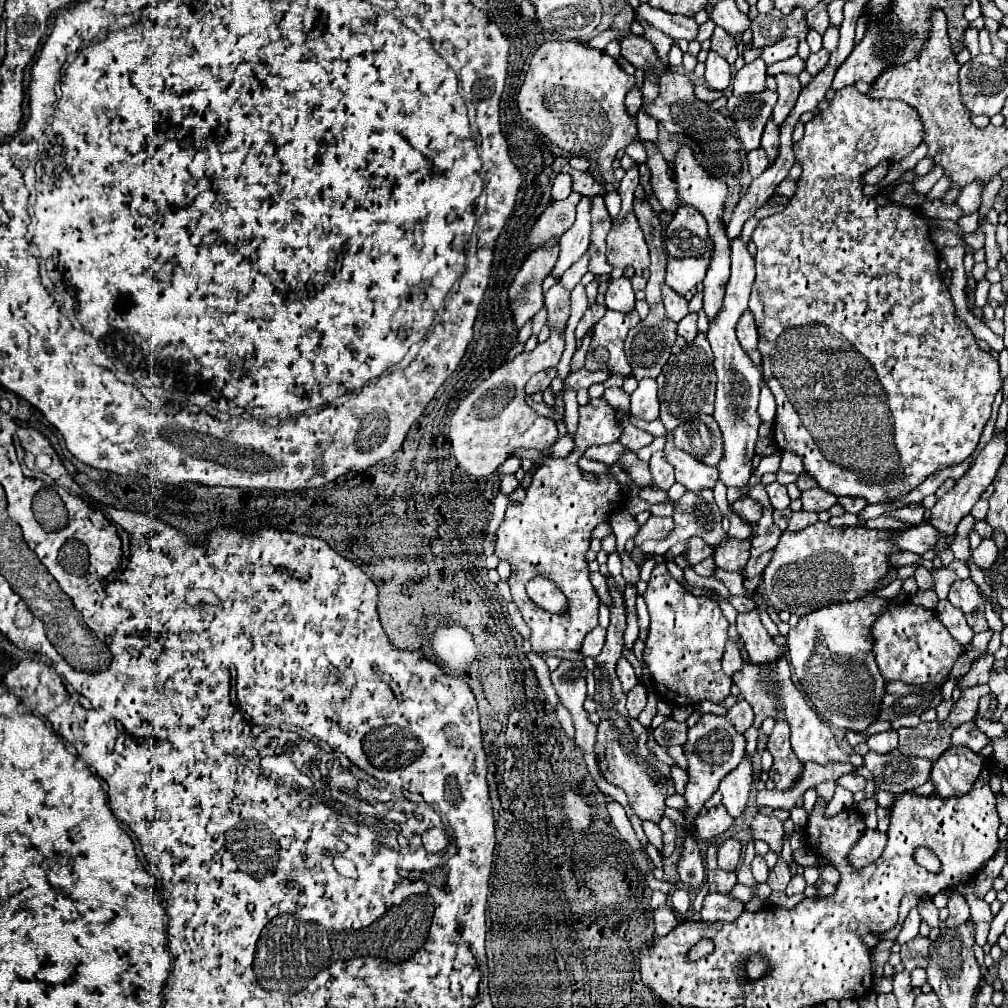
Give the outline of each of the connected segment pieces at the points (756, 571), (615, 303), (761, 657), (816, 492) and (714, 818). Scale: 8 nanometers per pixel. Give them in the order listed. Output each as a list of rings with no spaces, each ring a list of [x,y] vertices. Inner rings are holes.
[[[770,551],[764,553],[764,555],[760,555],[758,559],[750,557],[748,563],[746,563],[746,567],[744,567],[744,573],[742,573],[742,575],[744,575],[746,579],[752,579],[752,577],[756,577],[756,575],[762,575],[762,571],[764,571],[764,567],[766,567],[768,561],[770,561]]]
[[[626,275],[610,281],[610,287],[606,291],[606,307],[622,313],[634,309],[634,289]]]
[[[758,609],[746,611],[746,613],[738,613],[736,617],[736,629],[742,635],[744,643],[746,643],[746,651],[750,655],[752,663],[766,663],[766,661],[774,661],[784,647],[776,645],[772,641],[772,637],[766,633]]]
[[[814,487],[814,489],[808,489],[808,491],[802,491],[802,503],[804,503],[804,509],[806,511],[828,511],[834,503],[836,503],[836,497],[830,495],[828,491],[822,491],[820,487]]]
[[[724,805],[712,807],[712,809],[708,809],[706,815],[696,817],[696,837],[698,839],[712,839],[712,837],[724,833],[732,823],[734,823],[734,819],[728,815]]]

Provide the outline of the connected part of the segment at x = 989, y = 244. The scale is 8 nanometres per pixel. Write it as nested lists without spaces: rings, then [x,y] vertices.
[[[987,219],[979,221],[980,225],[984,229],[985,234],[985,244],[984,250],[986,255],[986,264],[988,269],[994,270],[997,269],[1002,254],[996,243],[996,226],[990,223]]]

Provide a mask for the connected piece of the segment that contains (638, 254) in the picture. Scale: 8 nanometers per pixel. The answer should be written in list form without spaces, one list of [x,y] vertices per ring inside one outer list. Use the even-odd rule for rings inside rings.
[[[630,213],[622,225],[612,227],[610,235],[606,237],[608,243],[608,263],[614,267],[634,267],[634,269],[648,269],[650,257],[648,257],[648,243],[644,239],[644,233],[638,225],[638,219],[634,213]]]

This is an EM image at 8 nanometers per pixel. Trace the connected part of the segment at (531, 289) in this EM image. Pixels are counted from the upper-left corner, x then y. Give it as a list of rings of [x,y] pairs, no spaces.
[[[550,241],[544,249],[530,253],[520,265],[508,287],[508,301],[516,329],[522,329],[522,325],[542,309],[542,281],[550,273],[550,267],[554,267],[556,257],[558,243]]]

